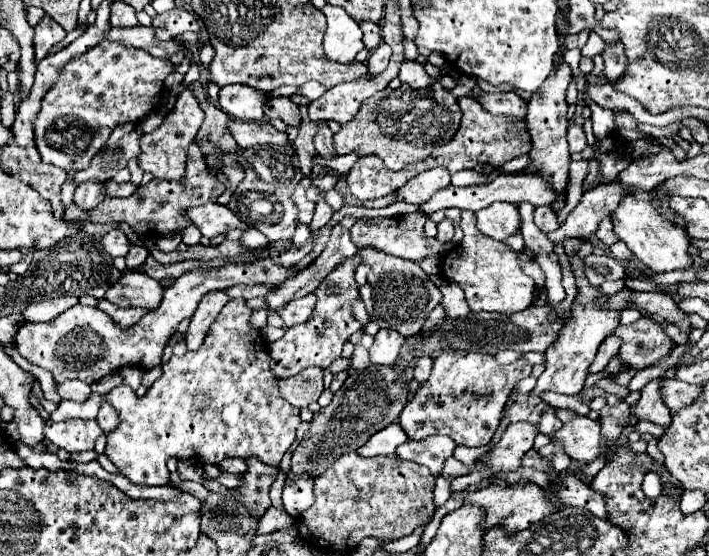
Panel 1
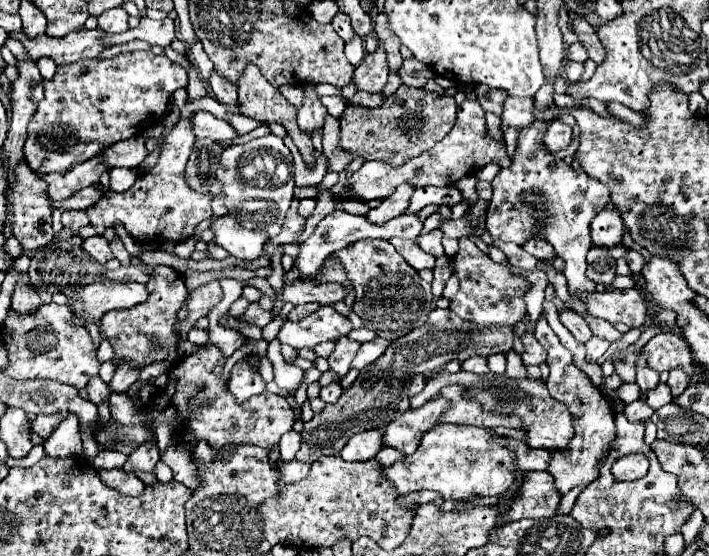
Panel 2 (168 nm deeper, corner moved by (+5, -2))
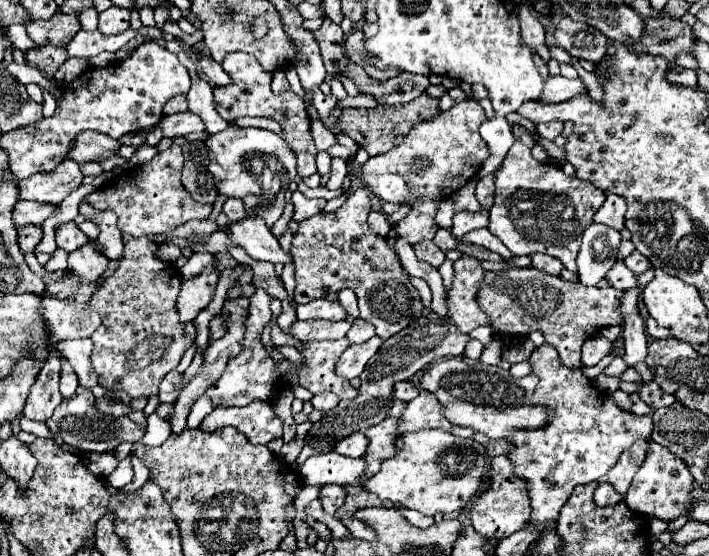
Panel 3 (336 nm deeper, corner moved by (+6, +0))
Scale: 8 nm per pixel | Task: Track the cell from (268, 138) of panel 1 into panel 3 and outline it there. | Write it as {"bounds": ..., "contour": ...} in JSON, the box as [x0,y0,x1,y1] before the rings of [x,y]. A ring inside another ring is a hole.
{"bounds":[159,111,205,137],"contour":[[[185,111],[185,113],[175,113],[175,115],[163,115],[159,121],[159,127],[163,129],[165,137],[177,137],[177,135],[189,135],[195,131],[205,131],[205,125],[199,115]]]}

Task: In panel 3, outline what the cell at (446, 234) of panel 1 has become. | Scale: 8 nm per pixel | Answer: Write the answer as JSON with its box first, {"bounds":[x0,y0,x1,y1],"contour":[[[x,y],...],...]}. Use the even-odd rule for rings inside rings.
{"bounds":[415,239,445,267],"contour":[[[429,239],[429,241],[421,241],[421,245],[415,245],[415,255],[421,259],[421,261],[427,261],[431,263],[433,267],[439,267],[443,261],[445,261],[445,253]]]}

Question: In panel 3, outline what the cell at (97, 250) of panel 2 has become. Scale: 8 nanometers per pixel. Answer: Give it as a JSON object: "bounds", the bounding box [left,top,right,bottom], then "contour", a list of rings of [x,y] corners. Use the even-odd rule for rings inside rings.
{"bounds":[69,239,109,281],"contour":[[[93,239],[81,245],[81,249],[69,253],[69,269],[87,281],[99,279],[105,273],[107,263],[109,259],[103,253],[97,253],[97,245],[93,245]]]}

